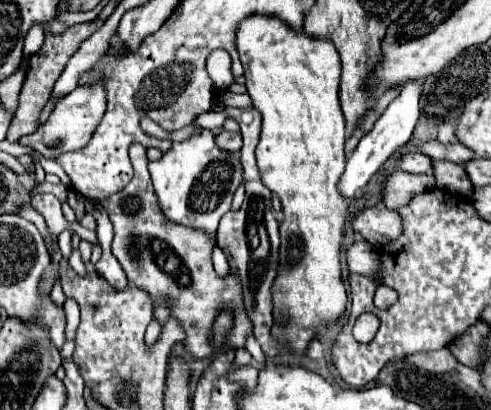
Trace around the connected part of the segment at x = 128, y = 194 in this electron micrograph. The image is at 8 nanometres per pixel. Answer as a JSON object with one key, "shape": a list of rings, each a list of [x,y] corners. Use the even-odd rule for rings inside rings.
{"shape":[[[132,144],[130,158],[136,160],[134,178],[122,192],[110,196],[102,204],[114,226],[112,254],[124,268],[128,282],[150,294],[154,302],[154,318],[160,322],[160,326],[164,326],[168,318],[176,318],[180,322],[186,332],[182,344],[194,358],[210,358],[214,354],[208,334],[212,320],[222,306],[230,306],[236,316],[236,326],[228,338],[230,346],[242,348],[246,338],[252,334],[252,320],[244,308],[242,282],[238,274],[228,272],[226,276],[218,276],[212,266],[212,244],[208,244],[208,238],[202,232],[192,232],[192,228],[180,228],[178,224],[168,222],[160,212],[146,168],[146,148],[142,144]]]}

